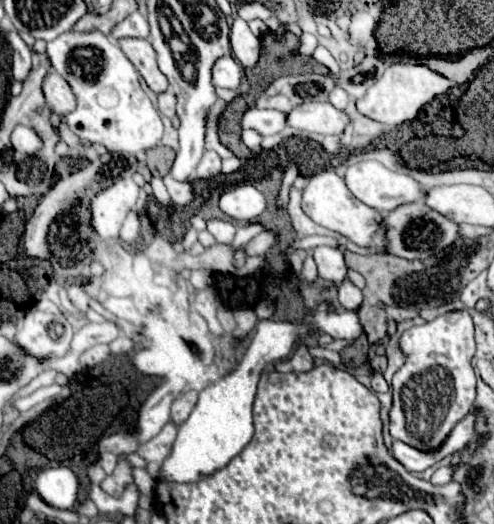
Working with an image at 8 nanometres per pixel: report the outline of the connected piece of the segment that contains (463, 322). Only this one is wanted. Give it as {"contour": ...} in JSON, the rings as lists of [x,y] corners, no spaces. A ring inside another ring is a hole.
{"contour":[[[449,311],[435,321],[405,331],[401,347],[405,347],[407,361],[391,383],[393,409],[389,431],[393,439],[405,441],[417,449],[439,447],[453,425],[463,419],[475,403],[477,377],[471,367],[475,355],[473,319],[469,311]]]}

